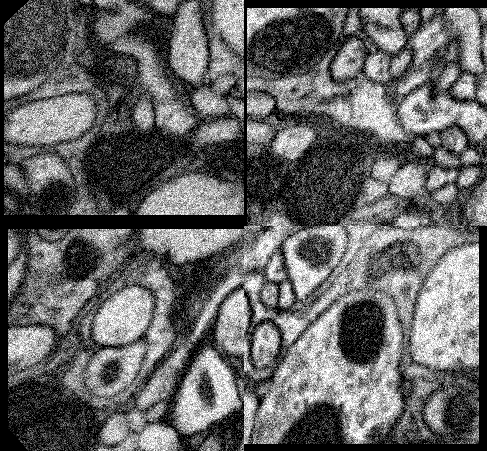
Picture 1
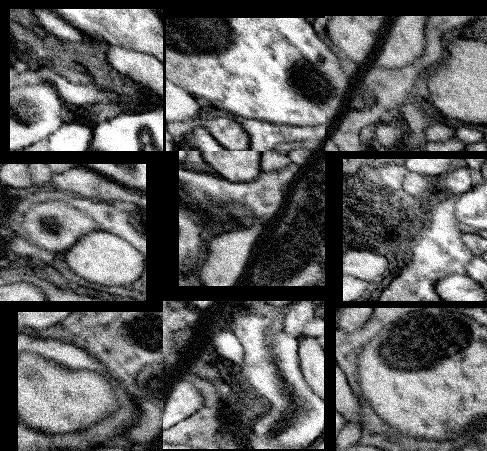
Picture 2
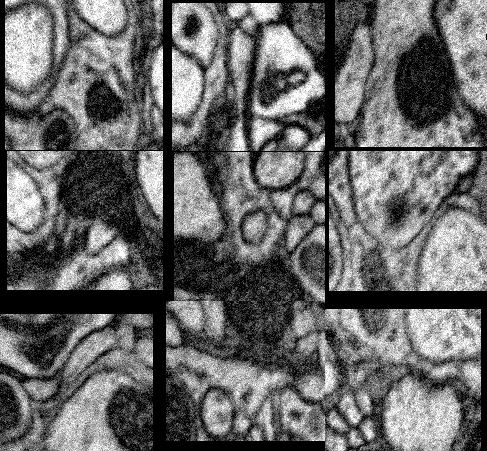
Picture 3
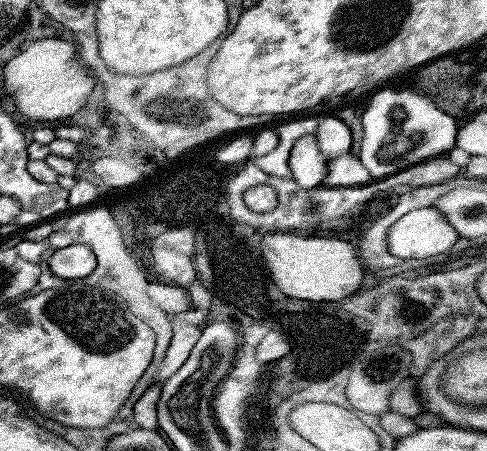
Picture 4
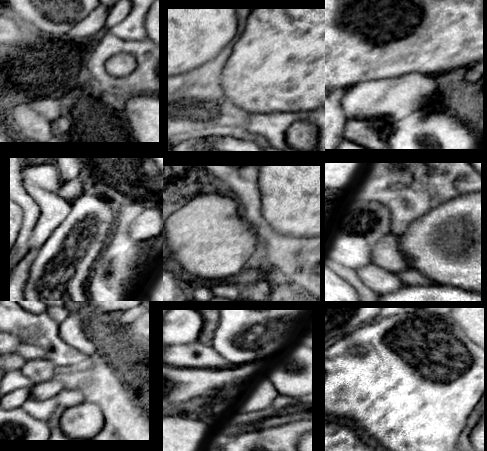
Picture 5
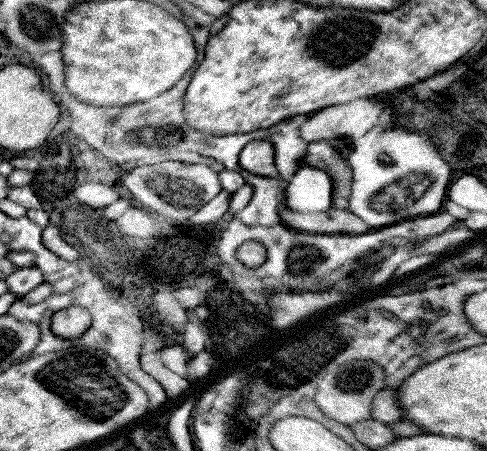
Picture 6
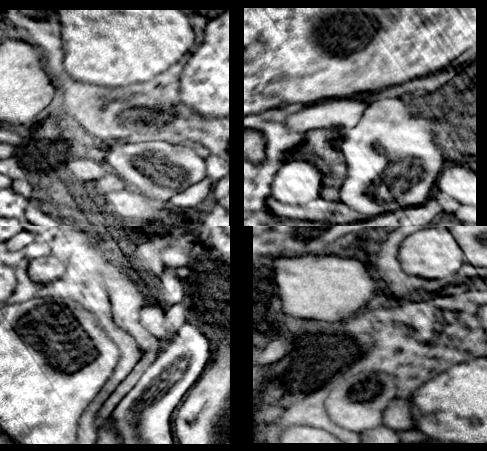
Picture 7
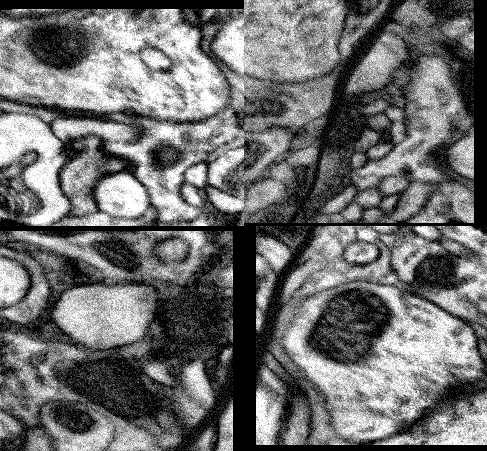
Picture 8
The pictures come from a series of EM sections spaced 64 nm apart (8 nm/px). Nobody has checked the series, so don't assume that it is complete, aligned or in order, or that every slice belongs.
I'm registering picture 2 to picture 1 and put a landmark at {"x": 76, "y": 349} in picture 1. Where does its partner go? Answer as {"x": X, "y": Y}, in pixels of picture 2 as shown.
{"x": 55, "y": 265}

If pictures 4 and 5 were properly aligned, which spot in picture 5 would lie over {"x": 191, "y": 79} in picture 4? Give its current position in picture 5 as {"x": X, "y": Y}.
{"x": 198, "y": 81}

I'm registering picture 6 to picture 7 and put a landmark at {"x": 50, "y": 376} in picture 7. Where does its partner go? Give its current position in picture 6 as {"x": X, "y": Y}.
{"x": 83, "y": 426}

